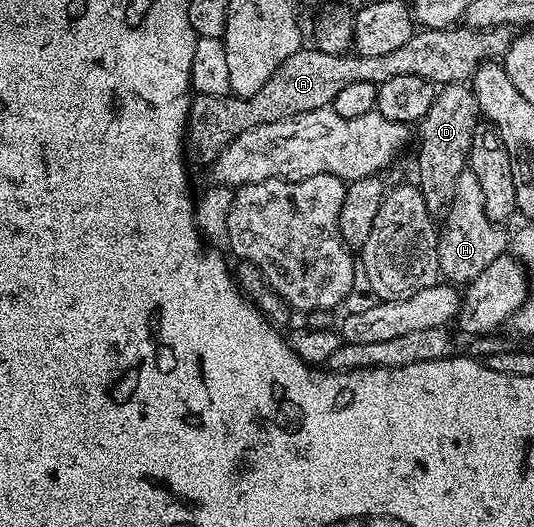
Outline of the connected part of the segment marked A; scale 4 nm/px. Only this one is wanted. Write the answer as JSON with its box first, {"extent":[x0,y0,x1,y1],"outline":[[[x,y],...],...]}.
{"extent":[185,25,512,167],"outline":[[[462,25],[448,28],[421,28],[401,47],[383,55],[360,56],[355,53],[325,53],[317,47],[303,47],[293,53],[274,72],[272,79],[251,97],[221,97],[220,95],[194,95],[190,99],[190,115],[186,119],[185,148],[206,167],[224,151],[232,139],[260,127],[264,123],[283,121],[308,111],[333,106],[336,94],[348,83],[373,81],[382,84],[397,75],[419,75],[435,85],[461,81],[469,82],[474,72],[491,59],[501,58],[510,49],[512,33],[509,28],[481,31]]]}

